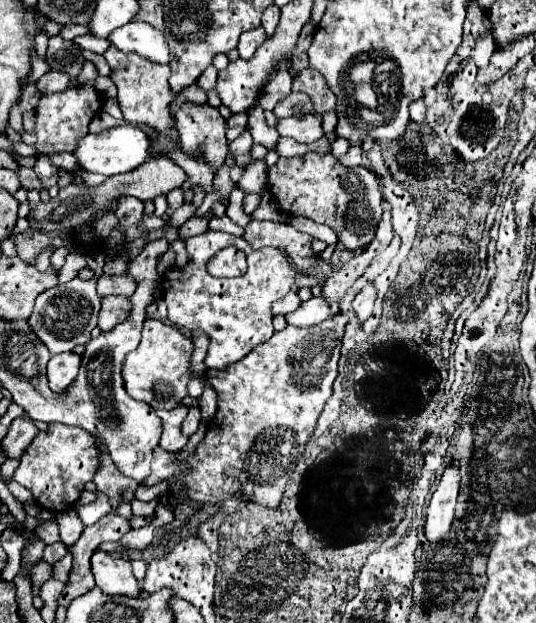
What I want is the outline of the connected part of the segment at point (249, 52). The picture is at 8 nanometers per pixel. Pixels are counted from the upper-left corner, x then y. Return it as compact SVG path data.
M257 28L257 30L249 30L249 32L245 32L245 34L241 34L241 38L239 38L239 44L237 44L237 50L239 50L239 56L241 58L245 58L245 60L249 60L259 48L261 48L261 44L265 42L265 30L263 28Z

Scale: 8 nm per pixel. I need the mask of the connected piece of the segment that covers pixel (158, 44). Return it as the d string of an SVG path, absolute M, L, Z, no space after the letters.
M129 22L117 28L109 36L109 42L115 44L121 52L137 52L159 64L171 62L171 54L169 54L165 36L147 22Z

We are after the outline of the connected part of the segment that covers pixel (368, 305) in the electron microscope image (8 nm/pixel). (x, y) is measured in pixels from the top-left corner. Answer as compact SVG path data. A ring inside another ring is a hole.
M367 284L367 286L355 296L355 300L353 300L353 310L357 312L357 316L359 316L361 322L365 322L365 320L371 316L373 306L375 306L375 300L377 300L377 290L375 290L373 284Z

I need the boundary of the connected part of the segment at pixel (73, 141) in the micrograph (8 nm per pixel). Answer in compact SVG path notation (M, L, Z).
M78 85L63 92L43 96L37 104L35 118L35 136L37 136L37 152L39 154L57 154L75 150L77 142L87 134L87 124L101 110L101 94L95 87Z

